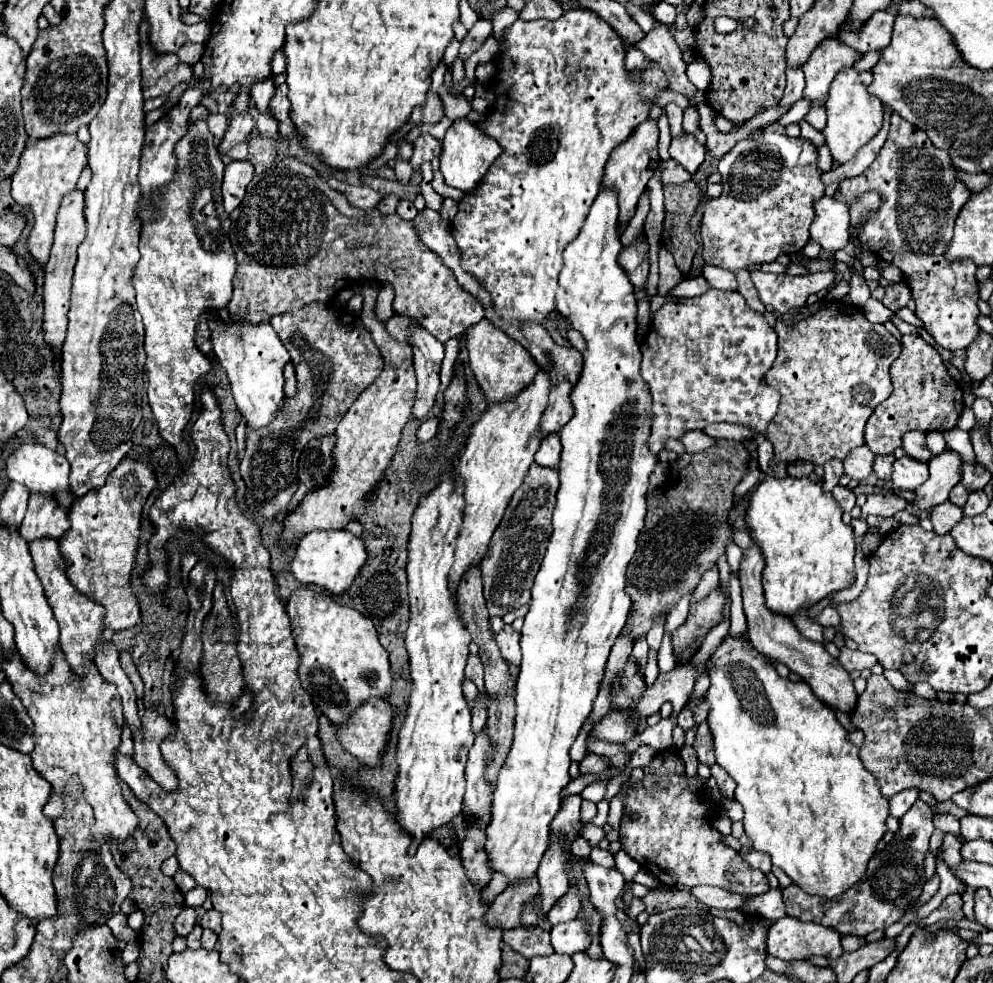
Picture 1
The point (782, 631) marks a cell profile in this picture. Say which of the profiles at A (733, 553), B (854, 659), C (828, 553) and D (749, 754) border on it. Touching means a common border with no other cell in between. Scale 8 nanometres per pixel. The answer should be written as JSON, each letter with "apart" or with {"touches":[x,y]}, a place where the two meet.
{"A":{"touches":[740,564]},"B":{"touches":[842,666]},"C":{"touches":[762,583]},"D":{"touches":[816,696]}}

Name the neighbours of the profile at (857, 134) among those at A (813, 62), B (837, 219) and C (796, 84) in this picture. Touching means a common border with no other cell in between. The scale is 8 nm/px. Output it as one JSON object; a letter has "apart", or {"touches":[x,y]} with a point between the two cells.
{"A":{"touches":[828,95]},"B":"apart","C":"apart"}

